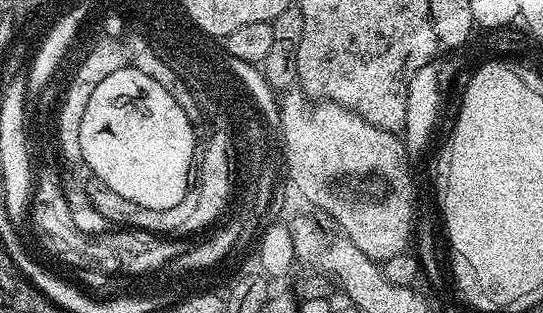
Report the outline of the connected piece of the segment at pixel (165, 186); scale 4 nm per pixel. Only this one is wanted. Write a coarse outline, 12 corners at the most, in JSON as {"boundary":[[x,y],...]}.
{"boundary":[[119,67],[80,127],[84,167],[149,212],[191,192],[195,135],[147,74]]}

